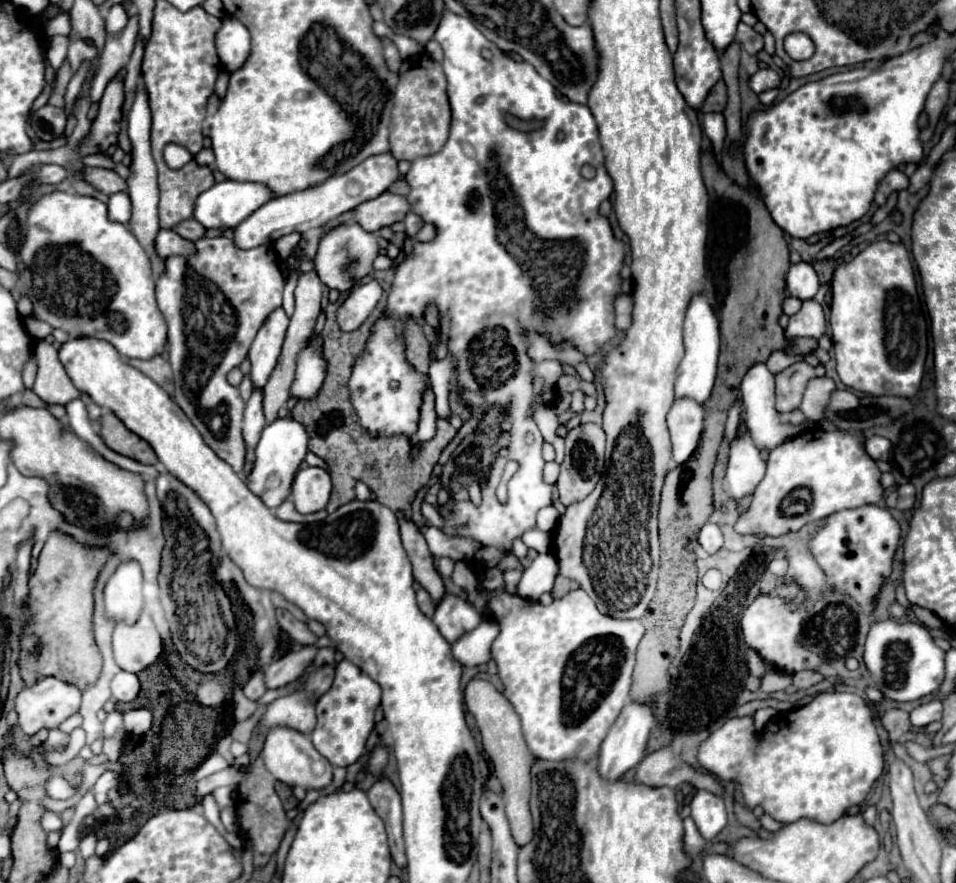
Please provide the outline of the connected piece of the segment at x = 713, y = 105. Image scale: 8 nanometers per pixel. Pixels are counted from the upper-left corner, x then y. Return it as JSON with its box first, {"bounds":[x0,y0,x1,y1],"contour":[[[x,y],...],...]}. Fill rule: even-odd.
{"bounds":[699,79,727,113],"contour":[[[719,79],[711,87],[711,91],[709,91],[707,99],[703,101],[703,105],[699,107],[699,111],[701,113],[721,113],[725,109],[725,103],[727,103],[727,87],[725,87],[723,79]]]}

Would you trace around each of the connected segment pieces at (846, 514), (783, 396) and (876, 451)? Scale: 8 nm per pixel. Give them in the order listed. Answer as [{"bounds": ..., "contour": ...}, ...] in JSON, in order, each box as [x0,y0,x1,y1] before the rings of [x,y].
[{"bounds":[809,505,901,615],"contour":[[[861,505],[855,509],[841,509],[823,521],[817,521],[817,531],[809,541],[809,549],[819,567],[827,575],[827,585],[861,605],[865,615],[875,611],[877,595],[883,583],[891,577],[893,555],[901,541],[901,527],[885,507]]]},{"bounds":[777,361,823,413],"contour":[[[797,361],[791,367],[777,373],[777,411],[789,413],[801,405],[805,385],[811,377],[823,377],[823,365],[811,367],[805,361]]]},{"bounds":[865,435,891,461],"contour":[[[873,435],[873,437],[867,439],[865,449],[867,449],[867,453],[869,453],[873,459],[883,459],[883,461],[887,461],[887,459],[889,459],[889,451],[891,451],[891,441],[885,439],[885,437]]]}]

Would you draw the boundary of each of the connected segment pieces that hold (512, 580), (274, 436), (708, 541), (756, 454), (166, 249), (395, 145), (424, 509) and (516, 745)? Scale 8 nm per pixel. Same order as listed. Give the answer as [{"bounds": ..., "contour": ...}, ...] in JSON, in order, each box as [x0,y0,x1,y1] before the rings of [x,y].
[{"bounds":[503,571,521,593],"contour":[[[505,571],[505,573],[503,573],[503,579],[505,579],[503,591],[515,593],[515,585],[519,583],[519,577],[521,577],[521,571]]]},{"bounds":[245,419,309,509],"contour":[[[277,419],[263,429],[259,443],[255,447],[255,461],[249,475],[245,477],[245,483],[255,495],[261,497],[261,501],[269,509],[279,507],[289,497],[295,473],[299,471],[299,465],[307,455],[307,441],[309,435],[305,427],[295,419]]]},{"bounds":[699,523,723,553],"contour":[[[705,523],[699,531],[699,543],[701,547],[707,551],[707,553],[715,553],[721,549],[723,545],[723,535],[721,535],[721,529],[713,523]]]},{"bounds":[725,433,765,499],"contour":[[[749,433],[731,441],[731,455],[725,481],[729,485],[729,493],[735,499],[741,499],[755,491],[759,481],[765,475],[765,461],[761,451],[755,447]]]},{"bounds":[155,229,195,257],"contour":[[[161,229],[157,233],[157,239],[155,239],[155,247],[157,247],[157,253],[161,257],[191,255],[191,253],[195,253],[195,249],[191,249],[191,245],[195,245],[195,243],[179,237],[175,231],[169,231],[169,229]]]},{"bounds":[391,55,451,161],"contour":[[[427,55],[405,59],[399,69],[399,83],[395,89],[395,105],[391,115],[391,153],[395,159],[413,161],[437,153],[447,137],[451,125],[451,107],[447,99],[447,79],[441,63]]]},{"bounds":[421,503,443,527],"contour":[[[423,503],[423,505],[421,505],[421,513],[423,513],[423,517],[429,521],[429,525],[443,527],[443,521],[441,521],[439,513],[437,513],[437,511],[435,511],[435,507],[431,507],[429,503]]]},{"bounds":[465,679,533,847],"contour":[[[473,679],[465,689],[465,703],[471,715],[477,721],[477,727],[483,737],[483,749],[493,761],[493,773],[503,785],[503,799],[505,799],[505,811],[511,825],[511,833],[515,837],[515,843],[519,847],[527,845],[533,837],[533,821],[531,821],[531,809],[529,809],[529,797],[531,797],[531,765],[533,755],[527,749],[527,743],[523,741],[521,733],[521,721],[515,713],[513,705],[505,699],[503,693],[499,693],[489,681]]]}]

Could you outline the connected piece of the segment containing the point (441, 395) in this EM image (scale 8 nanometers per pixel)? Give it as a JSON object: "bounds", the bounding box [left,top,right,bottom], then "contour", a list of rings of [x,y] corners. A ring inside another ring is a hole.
{"bounds":[429,355,455,421],"contour":[[[449,355],[441,361],[433,361],[429,367],[431,389],[435,395],[435,413],[447,421],[451,421],[451,411],[449,411],[449,389],[451,389],[451,375],[453,375],[451,365],[455,365],[455,363]]]}

